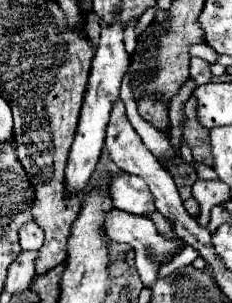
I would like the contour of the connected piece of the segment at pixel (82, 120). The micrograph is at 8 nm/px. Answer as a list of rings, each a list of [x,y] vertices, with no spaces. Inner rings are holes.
[[[115,22],[101,30],[99,46],[95,50],[95,58],[91,64],[91,76],[89,76],[81,116],[79,116],[79,128],[77,128],[75,142],[71,146],[71,154],[69,154],[69,162],[67,162],[67,170],[65,170],[65,184],[69,186],[67,188],[69,194],[73,194],[73,192],[81,194],[81,190],[87,186],[87,182],[97,166],[97,160],[99,160],[99,156],[103,152],[103,144],[105,144],[105,128],[109,122],[109,112],[113,108],[113,102],[119,98],[119,86],[121,86],[127,66],[129,66],[129,56],[123,48],[123,28],[119,22]]]

